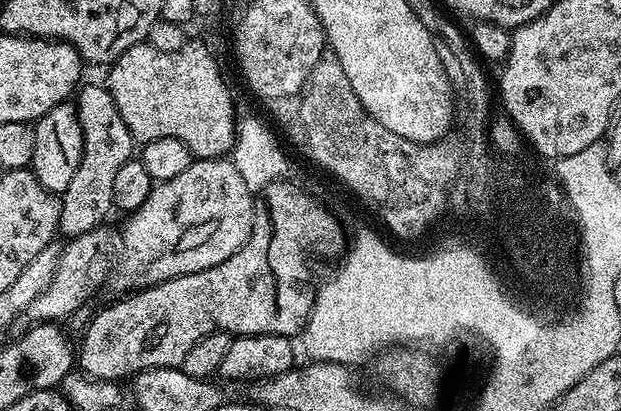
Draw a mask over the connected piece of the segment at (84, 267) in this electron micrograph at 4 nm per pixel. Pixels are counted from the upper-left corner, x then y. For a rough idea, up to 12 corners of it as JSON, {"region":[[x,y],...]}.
{"region":[[100,234],[64,244],[30,324],[73,315],[106,282]]}

